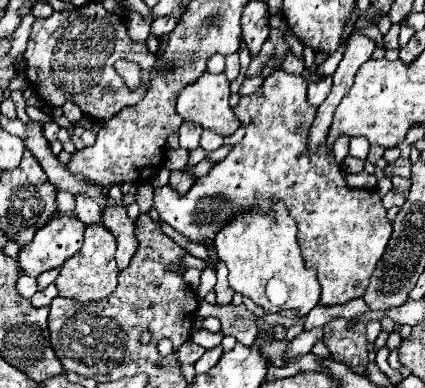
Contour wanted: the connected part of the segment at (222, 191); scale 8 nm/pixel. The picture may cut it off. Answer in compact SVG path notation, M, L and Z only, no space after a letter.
M276 70L272 76L264 78L264 84L258 88L258 92L240 98L240 102L232 108L236 118L246 128L242 142L238 142L222 162L214 164L206 176L198 178L196 184L192 184L188 198L176 194L176 190L168 186L156 188L154 208L160 212L162 220L168 226L186 236L190 242L210 246L216 232L220 232L220 228L224 228L232 216L250 212L254 208L260 212L272 212L272 204L282 200L298 224L298 244L302 248L306 266L318 270L318 280L322 286L320 302L324 306L334 306L344 304L352 298L360 298L364 294L370 274L384 254L384 248L392 234L392 224L386 216L380 194L376 190L350 188L344 178L344 170L338 166L334 156L328 156L328 152L324 152L324 144L320 144L316 152L308 152L308 130L316 118L316 108L308 104L306 90L308 84L302 76L286 74L284 70Z

